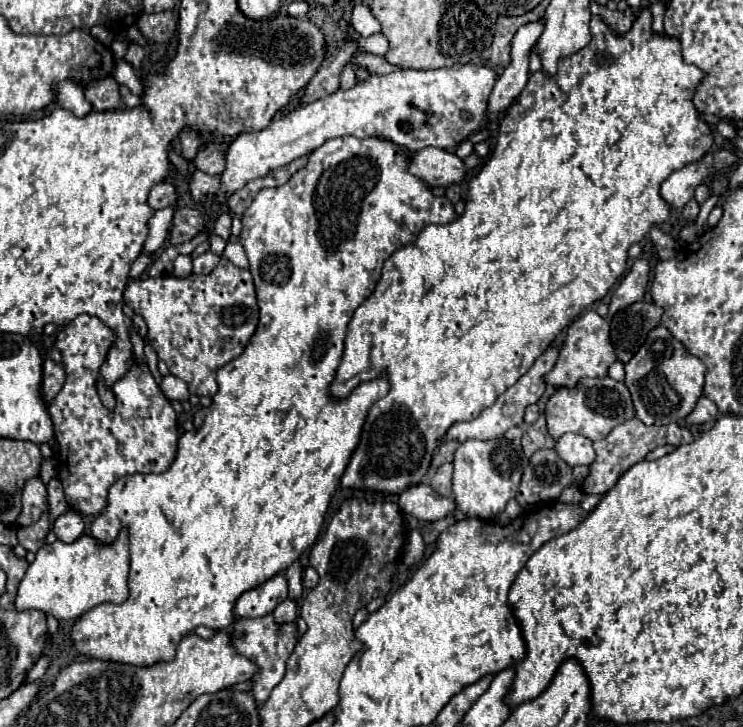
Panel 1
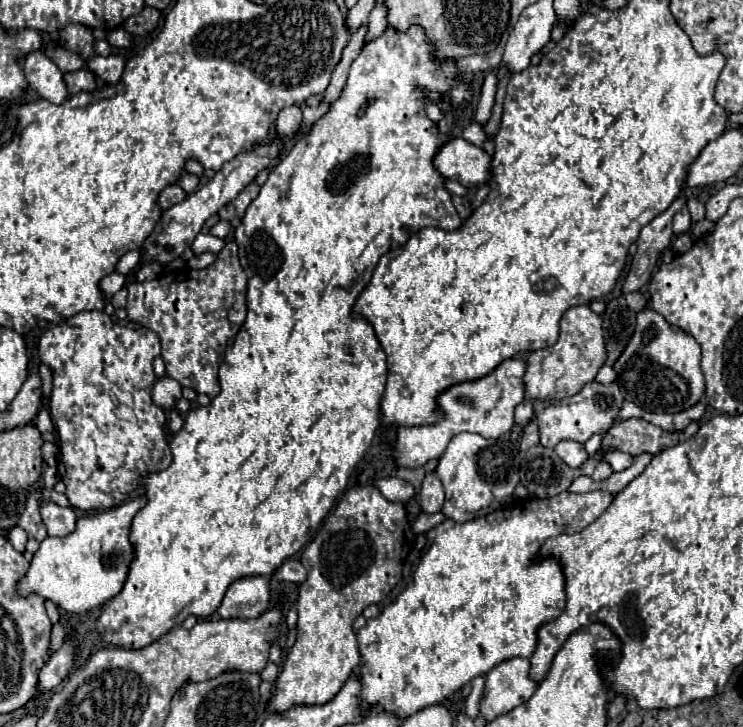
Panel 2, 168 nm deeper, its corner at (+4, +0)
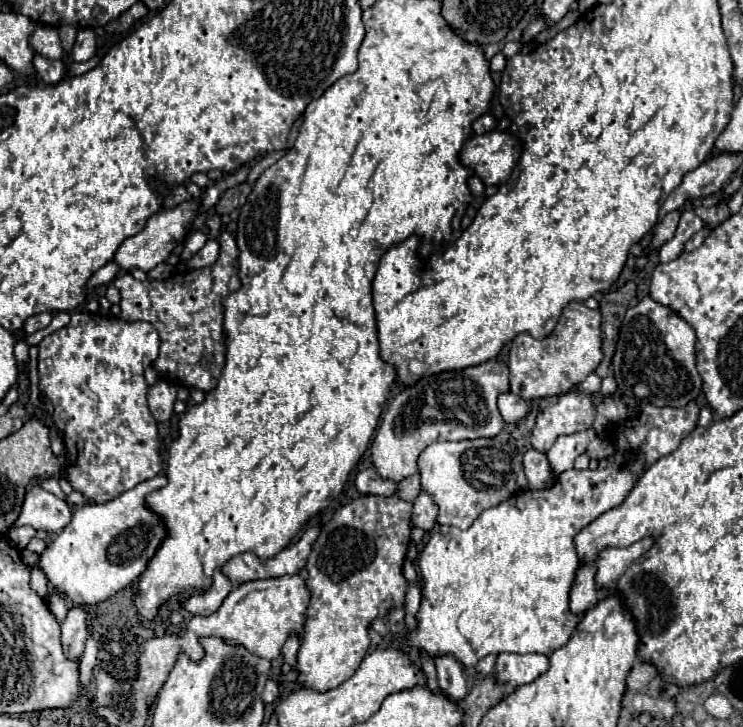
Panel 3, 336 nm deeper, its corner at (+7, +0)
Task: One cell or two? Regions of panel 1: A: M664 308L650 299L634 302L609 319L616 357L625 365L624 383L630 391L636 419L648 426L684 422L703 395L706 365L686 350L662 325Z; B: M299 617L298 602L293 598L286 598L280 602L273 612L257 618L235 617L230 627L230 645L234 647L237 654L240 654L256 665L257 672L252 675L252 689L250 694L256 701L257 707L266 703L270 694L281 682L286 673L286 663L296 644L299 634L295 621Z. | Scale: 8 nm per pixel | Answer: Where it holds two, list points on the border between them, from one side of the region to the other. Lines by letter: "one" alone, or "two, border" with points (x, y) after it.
A: two, border (661, 325), (655, 327), (647, 335), (639, 349), (625, 365)
B: two, border (273, 612), (274, 618), (279, 623), (284, 621), (294, 622)

